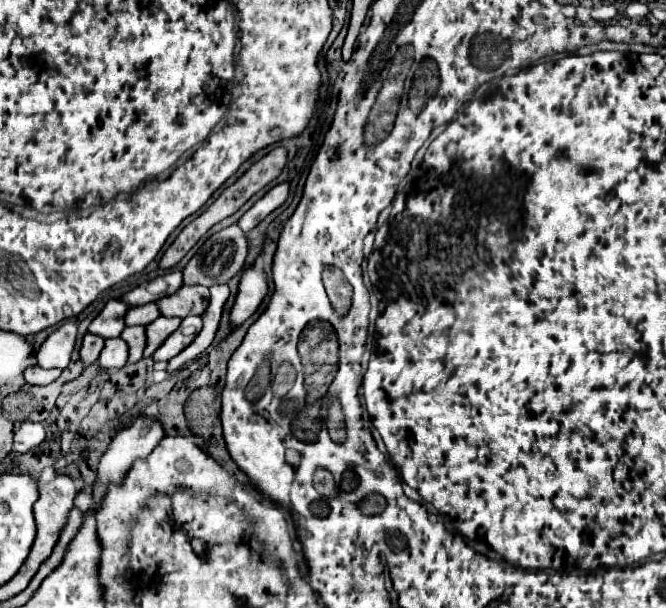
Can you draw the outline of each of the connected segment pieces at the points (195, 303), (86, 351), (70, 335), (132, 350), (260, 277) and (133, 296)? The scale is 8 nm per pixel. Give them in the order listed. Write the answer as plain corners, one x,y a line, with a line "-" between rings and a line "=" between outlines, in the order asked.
185,285
177,293
157,301
165,317
181,317
181,319
205,313
207,303
209,303
209,289
201,285
=
89,333
83,339
83,347
81,347
81,359
83,363
93,363
97,361
97,357
101,355
101,345
105,345
105,339
=
65,321
57,331
49,335
49,339
41,345
37,353
39,367
43,369
65,369
71,361
71,353
77,339
77,323
=
127,327
121,335
121,339
129,345
129,363
137,363
143,357
145,351
145,329
143,327
=
247,267
239,283
239,295
231,309
231,323
241,325
243,321
247,321
263,303
263,299
267,297
267,291
269,291
269,281
265,271
=
139,285
137,289
125,293
121,299
123,299
125,303
129,303
129,305
145,305
145,303
157,301
159,297
153,295
153,293
149,293
149,291
147,291
147,285

